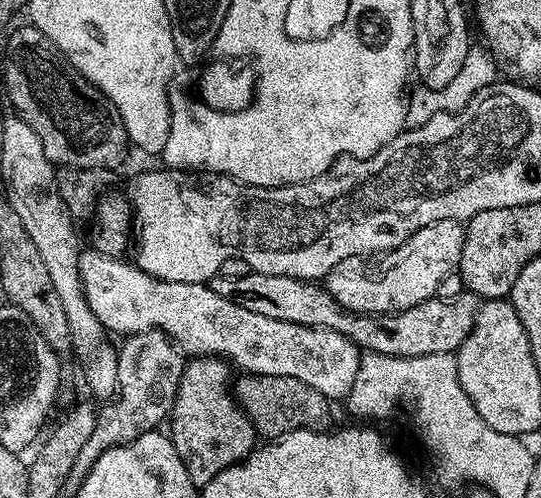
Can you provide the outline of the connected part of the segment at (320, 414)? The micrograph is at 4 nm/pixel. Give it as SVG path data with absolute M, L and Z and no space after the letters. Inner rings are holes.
M279 375L241 376L243 379L236 383L236 398L242 404L242 410L255 427L257 434L270 435L266 437L281 437L294 431L316 431L331 426L331 400L321 395L316 389L304 385L296 378L280 377Z

